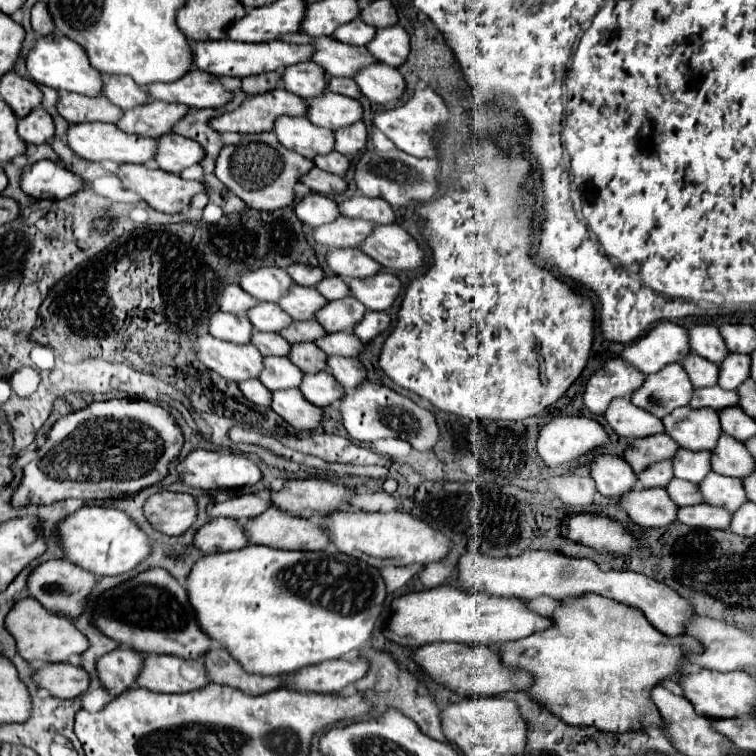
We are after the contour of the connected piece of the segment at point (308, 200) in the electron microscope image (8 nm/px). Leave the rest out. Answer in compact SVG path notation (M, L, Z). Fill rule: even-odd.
M323 194L305 196L297 204L295 212L297 212L299 220L309 228L317 228L317 226L335 222L341 216L341 212L337 210L337 202L329 196L323 196Z

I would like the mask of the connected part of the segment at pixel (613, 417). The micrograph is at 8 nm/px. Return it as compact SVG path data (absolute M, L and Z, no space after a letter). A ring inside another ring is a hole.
M615 398L609 404L609 408L605 412L605 418L607 418L609 426L619 436L625 436L625 438L631 438L631 440L647 438L647 436L665 432L665 428L661 426L659 418L655 418L653 414L633 406L625 398Z

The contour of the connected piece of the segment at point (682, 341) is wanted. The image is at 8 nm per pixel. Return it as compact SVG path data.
M659 322L637 342L627 346L621 352L621 358L643 374L655 374L667 364L683 362L689 354L687 328L673 322Z

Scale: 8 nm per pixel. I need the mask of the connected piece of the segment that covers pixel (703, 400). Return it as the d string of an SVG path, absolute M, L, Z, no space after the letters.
M711 386L711 388L699 388L693 392L693 400L689 404L691 408L715 408L715 410L723 410L729 406L739 406L739 394L737 392L727 392L721 390L719 386Z

